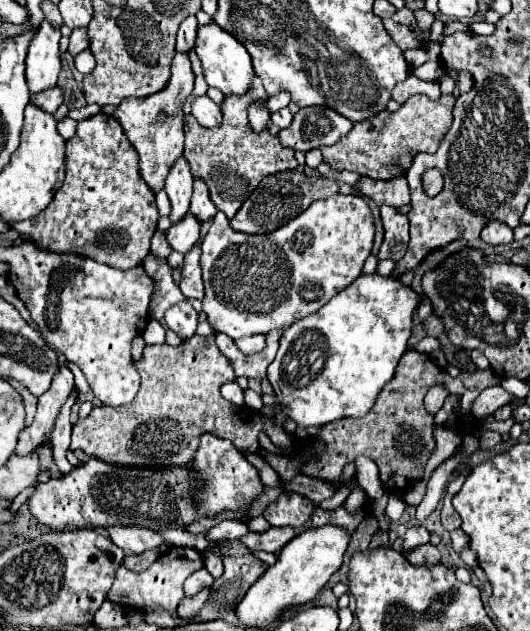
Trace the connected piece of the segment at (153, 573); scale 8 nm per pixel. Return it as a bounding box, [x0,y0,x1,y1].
[108,548,204,614]

